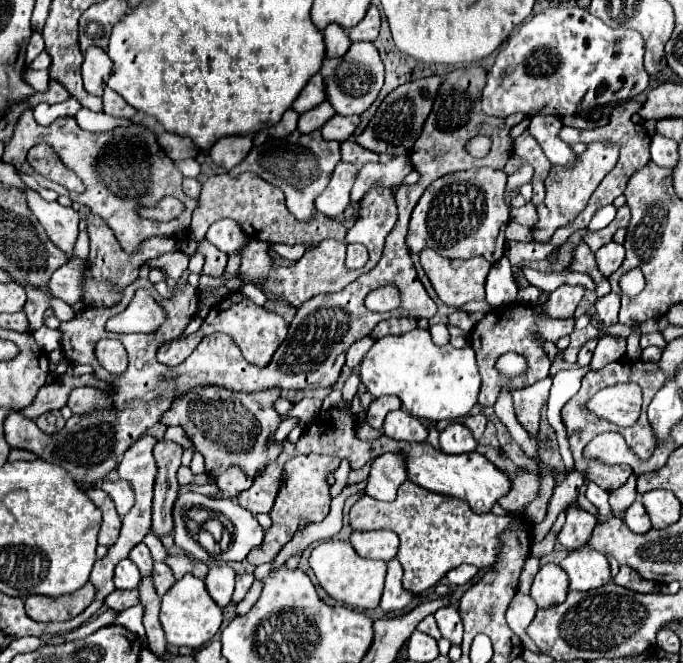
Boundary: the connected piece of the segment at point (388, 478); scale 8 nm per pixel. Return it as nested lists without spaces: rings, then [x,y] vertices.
[[[384,453],[374,459],[366,493],[380,501],[394,501],[398,487],[406,481],[406,455],[404,453]]]

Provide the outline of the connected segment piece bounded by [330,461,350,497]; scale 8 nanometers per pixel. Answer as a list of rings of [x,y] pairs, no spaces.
[[[342,461],[340,467],[334,471],[334,485],[332,485],[332,489],[330,489],[330,495],[332,495],[332,497],[336,497],[336,495],[342,493],[342,489],[344,489],[346,483],[348,483],[348,473],[350,473],[350,463]]]

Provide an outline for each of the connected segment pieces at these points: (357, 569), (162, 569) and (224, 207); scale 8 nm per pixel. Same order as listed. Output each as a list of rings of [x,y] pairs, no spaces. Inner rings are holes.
[[[330,541],[320,543],[314,547],[310,555],[310,567],[320,581],[322,589],[336,599],[338,603],[346,603],[358,609],[376,609],[378,601],[382,597],[384,589],[384,577],[386,577],[386,563],[384,561],[372,561],[360,557],[350,543],[344,541]]]
[[[154,563],[154,569],[152,569],[152,579],[154,579],[154,587],[156,587],[156,593],[162,597],[172,585],[174,585],[174,575],[170,573],[170,567],[166,563]]]
[[[226,173],[210,177],[202,185],[202,193],[198,197],[198,209],[192,213],[192,225],[190,225],[190,235],[196,241],[202,241],[208,227],[224,217],[234,219],[242,231],[248,235],[248,239],[258,239],[266,243],[284,243],[284,245],[310,245],[310,243],[320,243],[324,239],[336,239],[344,241],[346,227],[340,221],[334,221],[326,215],[316,215],[310,221],[296,221],[290,211],[284,205],[284,193],[266,183],[264,179],[256,177],[254,173],[242,173],[240,177],[228,177]]]

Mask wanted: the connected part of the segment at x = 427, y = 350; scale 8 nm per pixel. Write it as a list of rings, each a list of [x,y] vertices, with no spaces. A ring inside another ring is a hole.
[[[414,329],[406,335],[386,335],[386,337],[378,339],[360,363],[360,377],[362,377],[362,383],[368,387],[368,391],[374,397],[396,395],[396,397],[400,397],[400,401],[408,413],[412,413],[418,419],[426,419],[426,421],[442,421],[442,419],[452,421],[452,419],[466,417],[470,413],[470,409],[478,403],[478,393],[480,393],[480,385],[482,385],[474,349],[470,345],[464,349],[456,349],[452,345],[436,347],[430,339],[428,329]]]

